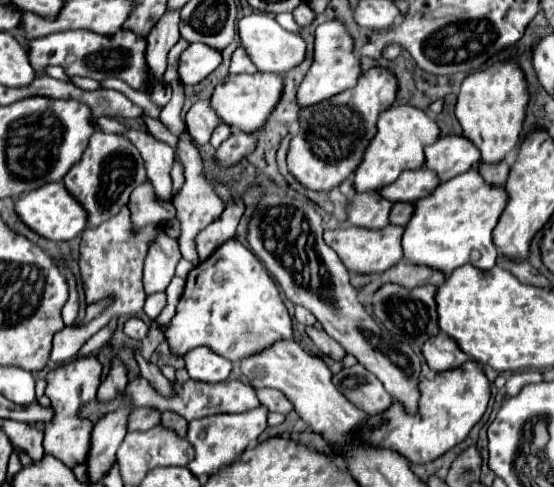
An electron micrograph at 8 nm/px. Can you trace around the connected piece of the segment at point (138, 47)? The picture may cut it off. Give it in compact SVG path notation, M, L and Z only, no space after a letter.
M63 30L31 40L29 60L33 62L37 74L43 74L43 68L47 64L55 64L61 66L67 76L89 76L93 80L119 78L131 88L149 94L155 80L147 70L145 50L147 40L141 34L137 36L133 30L119 30L117 34L111 36L103 36L91 30Z

